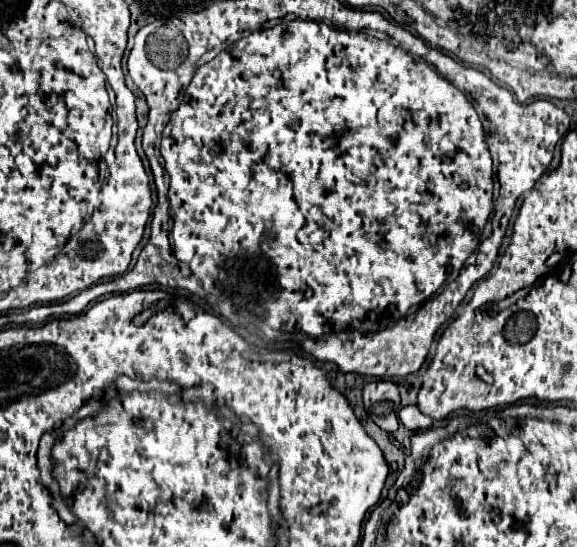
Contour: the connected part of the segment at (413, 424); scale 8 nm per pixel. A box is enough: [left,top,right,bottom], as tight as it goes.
[398,405,432,431]

